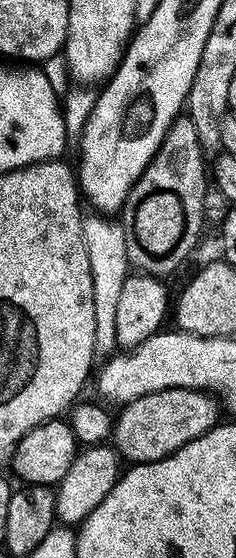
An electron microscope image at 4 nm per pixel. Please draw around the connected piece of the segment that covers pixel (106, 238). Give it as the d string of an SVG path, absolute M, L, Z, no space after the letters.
M92 214L92 217L83 219L83 238L86 244L86 250L89 252L90 268L92 268L92 280L94 281L94 309L96 313L96 336L95 353L112 354L117 351L116 343L117 330L115 329L115 311L118 308L119 295L122 294L122 285L125 278L130 274L130 261L124 247L126 246L125 234L119 223L110 223L107 217Z

